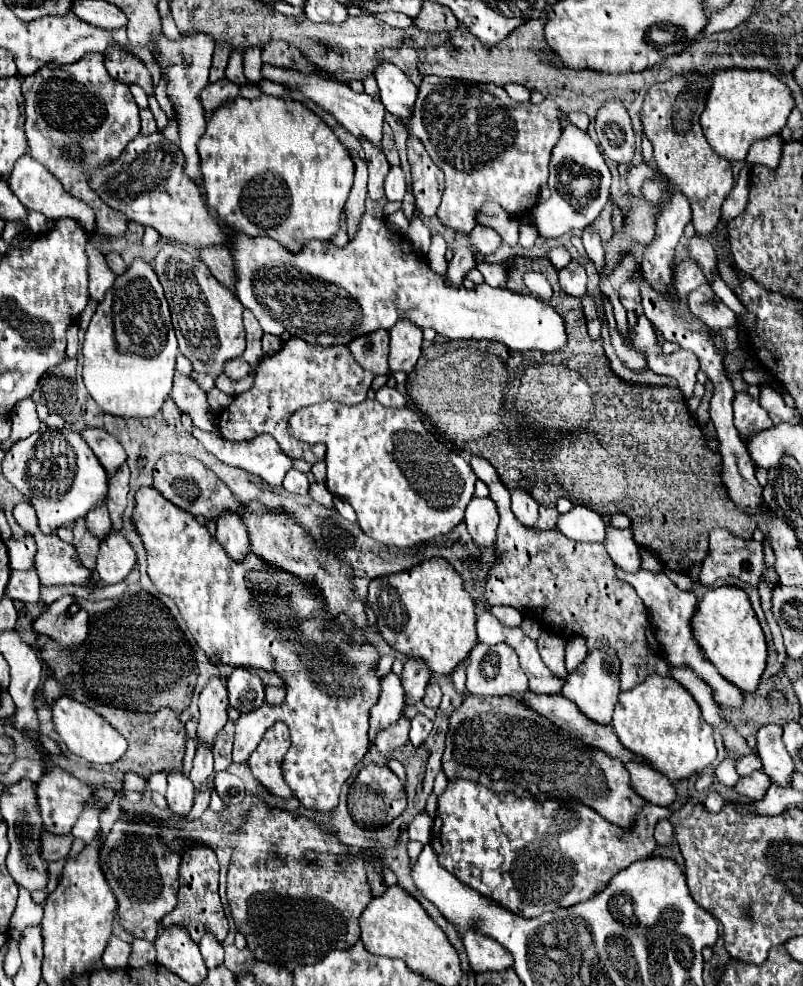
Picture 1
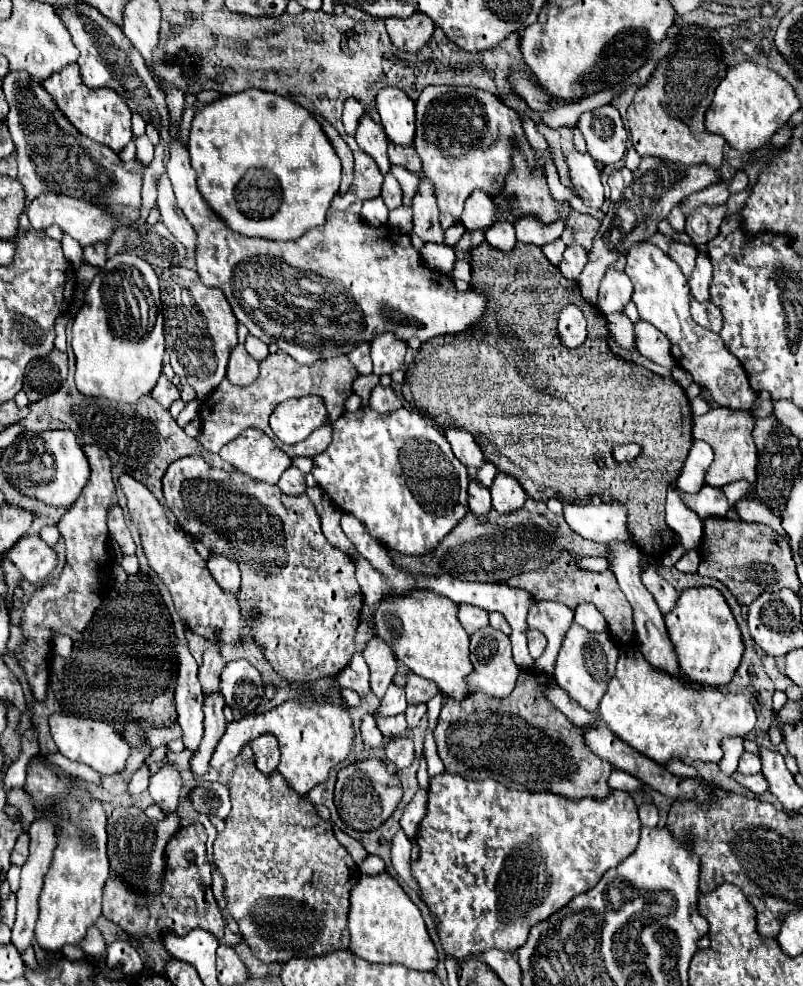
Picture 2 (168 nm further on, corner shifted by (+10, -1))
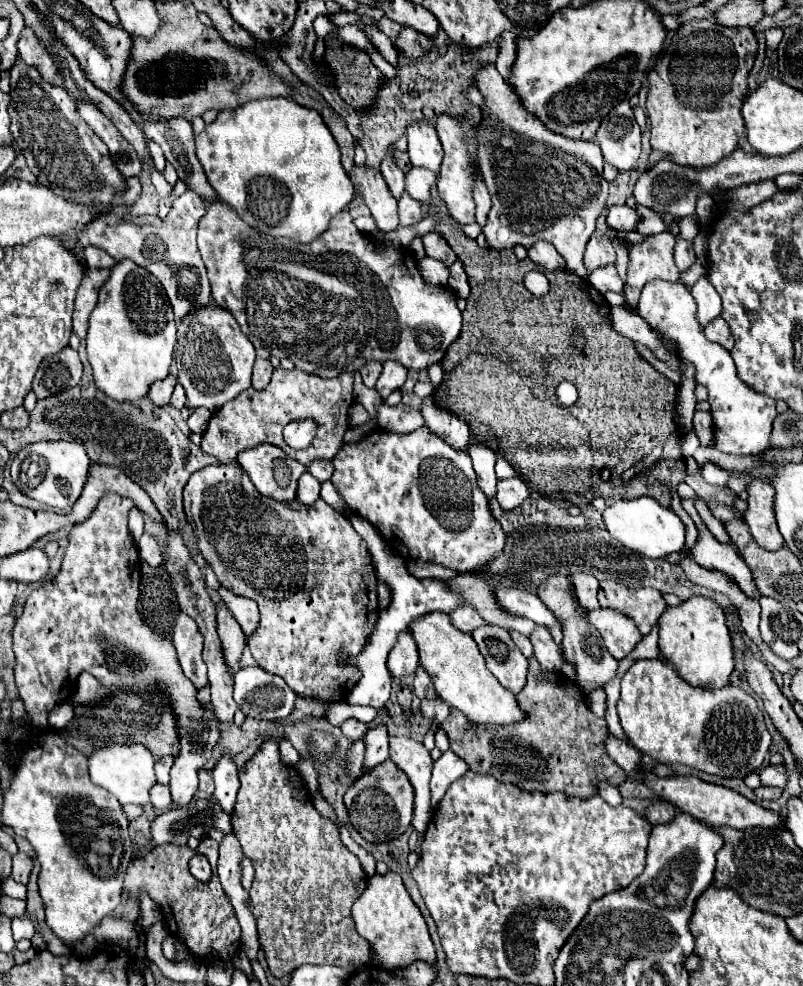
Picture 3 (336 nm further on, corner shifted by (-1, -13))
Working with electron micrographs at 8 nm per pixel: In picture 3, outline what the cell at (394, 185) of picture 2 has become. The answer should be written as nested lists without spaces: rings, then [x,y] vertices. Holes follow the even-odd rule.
[[[404,192],[404,196],[398,200],[398,216],[400,216],[400,226],[412,226],[418,220],[422,220],[424,208]]]

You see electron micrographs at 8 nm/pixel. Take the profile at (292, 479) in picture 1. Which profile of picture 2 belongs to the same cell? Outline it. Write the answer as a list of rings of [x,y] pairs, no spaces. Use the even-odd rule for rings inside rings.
[[[289,466],[289,468],[285,470],[285,474],[281,476],[281,480],[277,482],[277,486],[279,486],[285,494],[293,494],[293,496],[303,494],[303,492],[307,490],[307,484],[305,484],[305,474],[303,474],[299,468]]]

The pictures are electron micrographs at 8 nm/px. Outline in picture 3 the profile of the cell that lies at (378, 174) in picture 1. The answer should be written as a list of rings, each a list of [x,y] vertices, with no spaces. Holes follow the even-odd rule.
[[[354,166],[350,172],[350,180],[354,184],[356,196],[360,194],[364,204],[370,208],[376,226],[382,232],[396,230],[398,228],[396,198],[388,192],[388,184],[384,184],[384,176],[380,176],[380,170]]]

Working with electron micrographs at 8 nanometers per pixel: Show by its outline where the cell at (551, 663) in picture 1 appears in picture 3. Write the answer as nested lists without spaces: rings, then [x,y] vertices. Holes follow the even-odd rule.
[[[536,626],[536,630],[530,636],[530,642],[534,646],[534,658],[540,662],[540,666],[548,672],[560,672],[562,670],[562,652],[560,646],[552,640],[548,628]]]

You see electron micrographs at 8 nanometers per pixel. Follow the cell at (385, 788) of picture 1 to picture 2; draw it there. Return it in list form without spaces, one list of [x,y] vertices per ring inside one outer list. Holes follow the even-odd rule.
[[[367,758],[355,764],[349,764],[337,772],[335,782],[335,806],[345,824],[353,830],[375,830],[379,828],[397,808],[401,800],[401,782],[397,774],[385,760]]]

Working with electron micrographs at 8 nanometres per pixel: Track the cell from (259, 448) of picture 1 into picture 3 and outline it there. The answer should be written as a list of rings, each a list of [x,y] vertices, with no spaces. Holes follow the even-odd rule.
[[[272,444],[244,450],[236,462],[248,474],[256,490],[274,500],[294,500],[296,482],[306,472],[306,466],[286,458],[286,454]]]

